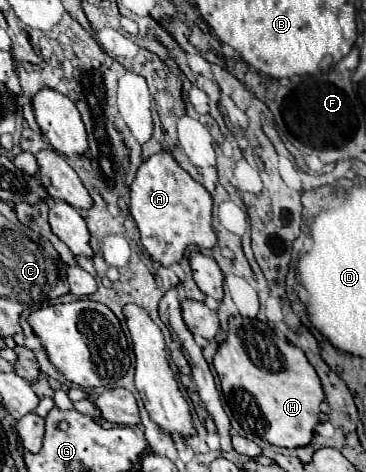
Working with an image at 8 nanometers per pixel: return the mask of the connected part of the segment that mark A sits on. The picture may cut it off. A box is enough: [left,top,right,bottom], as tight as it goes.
[129,151,217,267]

